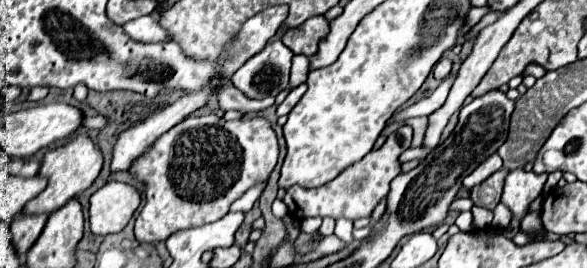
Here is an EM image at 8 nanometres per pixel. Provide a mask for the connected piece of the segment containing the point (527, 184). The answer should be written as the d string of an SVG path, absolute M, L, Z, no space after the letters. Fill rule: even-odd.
M516 168L510 172L504 180L504 192L502 192L502 204L510 208L514 214L510 228L518 228L520 220L526 216L530 202L542 192L544 182L548 174L536 174L536 172L526 172L522 168Z

